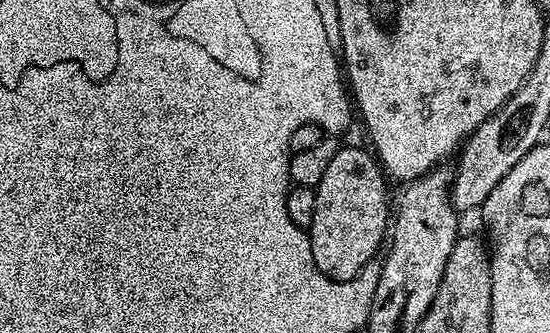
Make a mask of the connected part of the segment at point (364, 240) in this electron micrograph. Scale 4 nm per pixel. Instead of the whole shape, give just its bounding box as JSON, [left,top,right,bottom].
[307,146,391,280]

